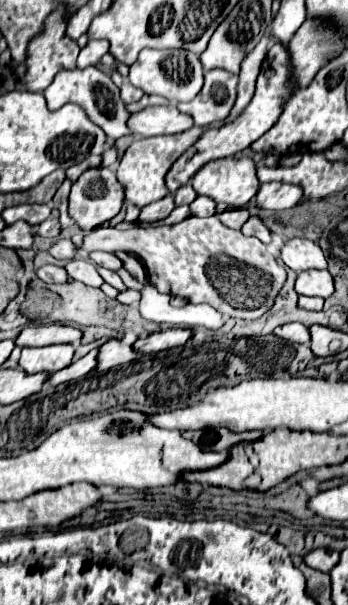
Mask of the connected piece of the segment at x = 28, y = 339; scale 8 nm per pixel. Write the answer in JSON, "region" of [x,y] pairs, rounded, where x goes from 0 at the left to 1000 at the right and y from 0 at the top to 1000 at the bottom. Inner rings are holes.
{"region":[[[115,536],[75,539],[46,559],[46,572],[149,572],[149,569],[207,569],[236,559],[236,549],[184,536]]]}

